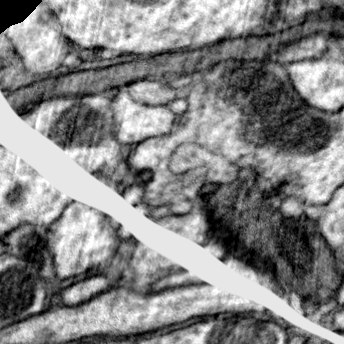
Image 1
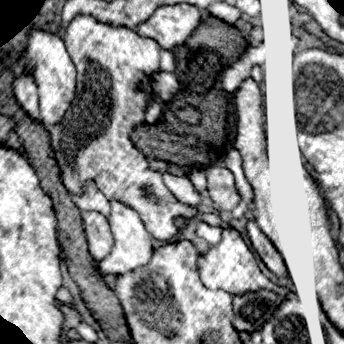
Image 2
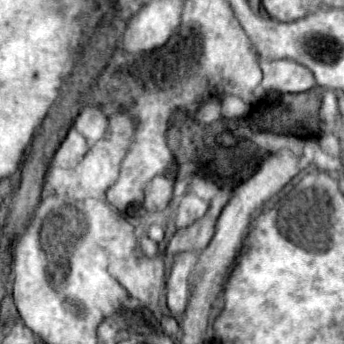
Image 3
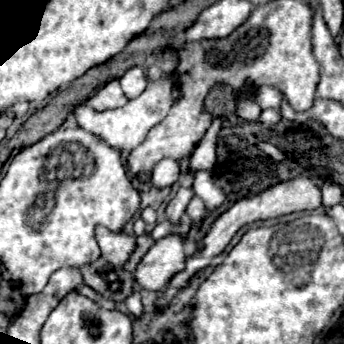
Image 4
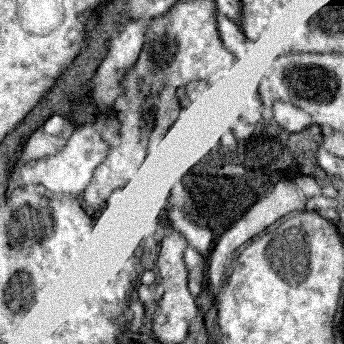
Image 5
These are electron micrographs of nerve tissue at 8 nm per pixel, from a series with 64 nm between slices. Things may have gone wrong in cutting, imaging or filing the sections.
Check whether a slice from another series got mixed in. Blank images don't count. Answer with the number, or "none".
none

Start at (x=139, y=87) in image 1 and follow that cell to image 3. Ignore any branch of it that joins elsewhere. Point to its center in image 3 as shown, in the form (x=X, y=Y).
(x=75, y=149)

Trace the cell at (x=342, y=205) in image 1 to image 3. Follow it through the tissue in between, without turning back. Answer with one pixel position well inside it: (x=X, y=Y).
(x=289, y=77)

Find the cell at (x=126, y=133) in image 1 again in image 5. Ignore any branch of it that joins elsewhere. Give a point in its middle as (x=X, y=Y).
(x=69, y=173)

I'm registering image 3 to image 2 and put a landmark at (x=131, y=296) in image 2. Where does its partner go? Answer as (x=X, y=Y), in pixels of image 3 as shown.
(x=49, y=219)

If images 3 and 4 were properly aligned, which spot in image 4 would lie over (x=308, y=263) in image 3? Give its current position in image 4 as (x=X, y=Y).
(x=279, y=293)

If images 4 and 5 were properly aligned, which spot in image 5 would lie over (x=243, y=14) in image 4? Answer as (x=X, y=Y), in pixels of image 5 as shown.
(x=143, y=34)

